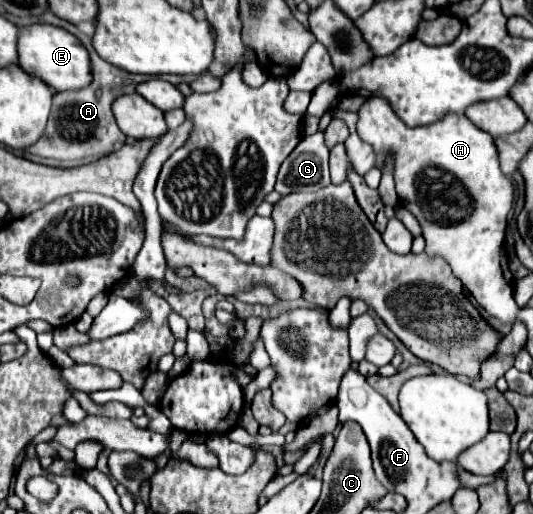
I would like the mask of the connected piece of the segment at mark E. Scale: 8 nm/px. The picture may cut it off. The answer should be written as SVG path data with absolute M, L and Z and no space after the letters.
M37 23L19 29L19 65L29 75L43 79L55 91L81 89L91 81L91 63L87 49L83 49L81 41L75 35L49 23Z

